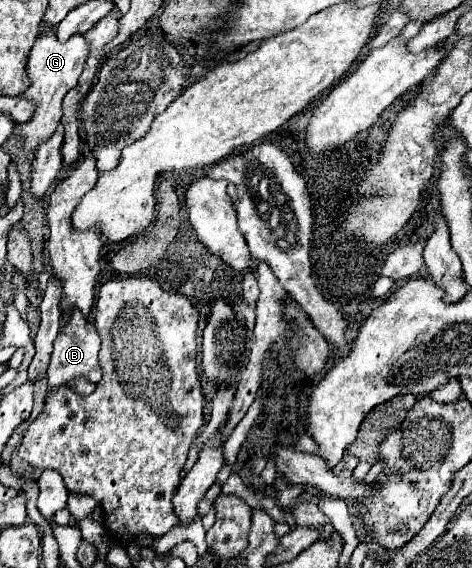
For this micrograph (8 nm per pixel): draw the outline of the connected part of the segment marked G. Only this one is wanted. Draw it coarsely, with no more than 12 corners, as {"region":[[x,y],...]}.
{"region":[[56,27],[36,39],[28,59],[30,87],[38,101],[20,125],[26,151],[54,133],[62,99],[78,83],[90,43],[68,41]]}

